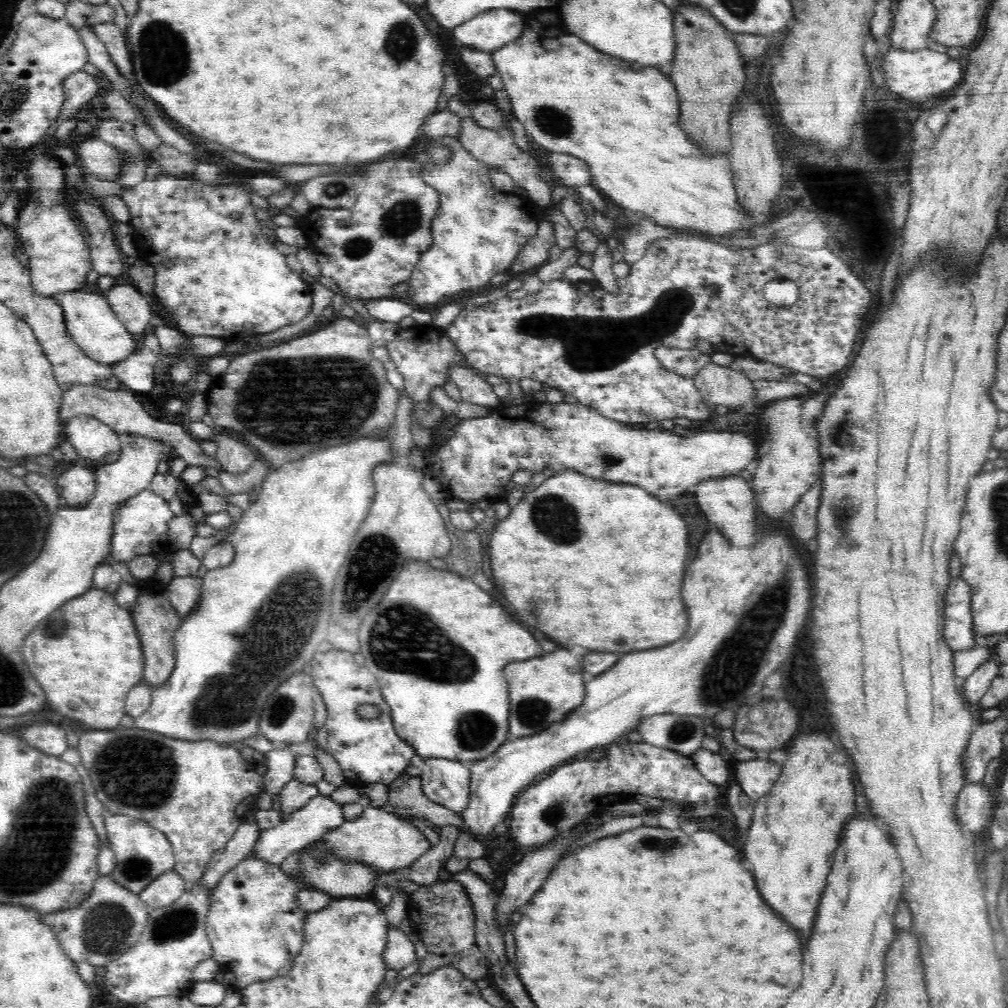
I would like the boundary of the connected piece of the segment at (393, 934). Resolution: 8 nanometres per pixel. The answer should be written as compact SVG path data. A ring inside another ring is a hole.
M389 925L384 949L382 959L388 969L402 970L417 960L412 936L406 935L398 926Z

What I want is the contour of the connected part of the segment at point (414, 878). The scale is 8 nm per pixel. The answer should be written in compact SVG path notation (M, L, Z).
M458 826L441 827L438 833L438 842L426 854L423 854L417 861L404 868L394 869L389 873L380 873L377 876L378 886L392 886L398 882L409 880L416 884L430 886L439 880L438 874L445 866L444 860L454 856L454 842L461 835Z

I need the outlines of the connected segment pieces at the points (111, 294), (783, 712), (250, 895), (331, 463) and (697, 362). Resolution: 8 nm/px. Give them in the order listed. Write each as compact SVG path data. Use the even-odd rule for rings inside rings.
M132 284L114 285L112 290L100 292L110 303L117 317L121 319L126 331L132 335L144 335L150 332L152 308L148 295L142 296Z
M786 700L780 702L760 702L752 706L746 704L736 712L737 718L734 726L731 728L736 742L741 747L750 749L751 751L772 752L788 746L791 741L798 735L800 726L799 714L796 709L792 708L792 704L788 704Z
M254 853L236 863L212 888L212 905L206 917L206 932L213 947L212 959L218 963L222 974L234 974L235 981L231 984L237 991L244 990L250 983L266 982L290 970L294 959L302 951L303 923L307 911L298 907L298 892L303 890L302 883L290 878L280 865L270 864L258 859Z
M356 438L354 442L344 442L340 446L315 447L296 462L286 462L279 468L274 468L266 475L262 482L262 490L258 496L252 497L252 502L239 521L235 522L232 530L227 535L226 540L234 547L234 558L230 564L208 571L202 577L201 595L196 610L186 615L182 624L173 634L173 645L175 648L175 667L173 674L166 684L152 687L152 703L147 712L141 716L134 717L134 726L186 740L188 742L199 742L199 740L214 740L222 743L224 747L232 747L234 742L244 741L259 734L260 716L269 698L278 691L278 688L287 682L292 675L299 671L306 671L311 662L316 648L314 648L314 638L312 630L314 626L324 628L324 622L330 623L331 619L331 598L334 590L336 576L342 564L347 558L347 552L351 547L355 534L358 532L362 521L369 513L370 505L375 498L375 488L373 485L373 470L378 464L390 464L390 440L374 440L374 438Z
M696 346L694 348L660 348L656 349L656 358L666 370L676 371L682 378L693 379L702 366L711 362L711 356L702 353Z

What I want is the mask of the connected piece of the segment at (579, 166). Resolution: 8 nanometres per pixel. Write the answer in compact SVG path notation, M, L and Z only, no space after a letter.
M549 152L547 168L554 176L560 178L560 182L569 186L588 186L590 182L590 170L586 162L580 158L574 158L570 154L560 154L559 152Z

